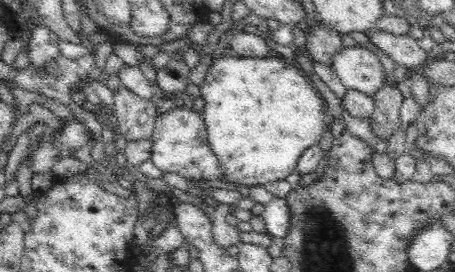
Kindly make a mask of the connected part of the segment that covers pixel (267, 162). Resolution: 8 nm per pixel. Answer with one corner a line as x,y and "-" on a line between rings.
227,54
208,69
204,82
199,86
206,102
202,117
206,122
211,150
222,166
224,181
251,187
254,184
283,180
293,174
300,156
307,148
319,142
328,125
323,98
308,77
296,63
273,54
262,58

